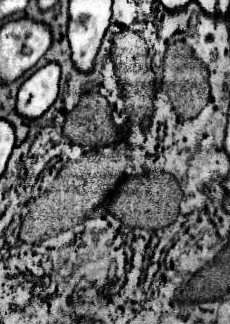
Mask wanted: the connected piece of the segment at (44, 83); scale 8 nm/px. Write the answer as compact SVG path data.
M48 63L38 69L28 81L22 83L16 99L16 113L26 119L38 119L44 115L58 97L58 81L60 67L56 63Z

